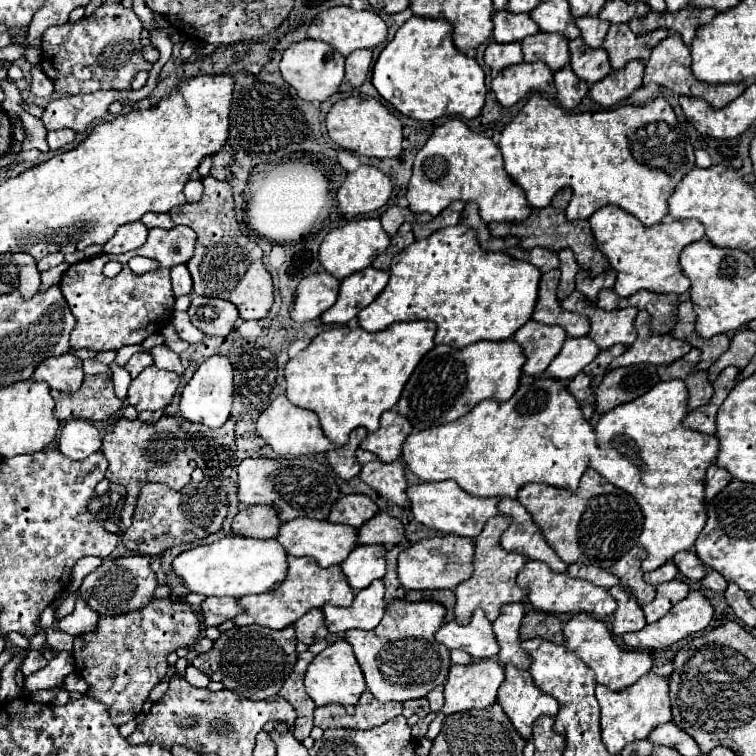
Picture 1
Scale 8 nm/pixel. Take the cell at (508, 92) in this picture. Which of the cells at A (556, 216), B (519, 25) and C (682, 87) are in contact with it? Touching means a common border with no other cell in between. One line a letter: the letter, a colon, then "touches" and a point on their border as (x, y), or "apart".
A: apart
B: apart
C: apart

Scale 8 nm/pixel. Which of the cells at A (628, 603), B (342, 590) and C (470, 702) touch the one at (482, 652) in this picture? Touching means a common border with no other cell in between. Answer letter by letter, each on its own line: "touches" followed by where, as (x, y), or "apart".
A: apart
B: apart
C: touches (485, 658)

